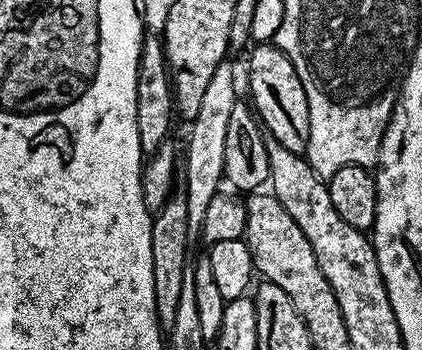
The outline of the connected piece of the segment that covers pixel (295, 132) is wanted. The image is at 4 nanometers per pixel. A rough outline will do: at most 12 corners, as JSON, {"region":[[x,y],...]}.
{"region":[[274,42],[252,46],[249,103],[263,131],[306,156],[309,101]]}

